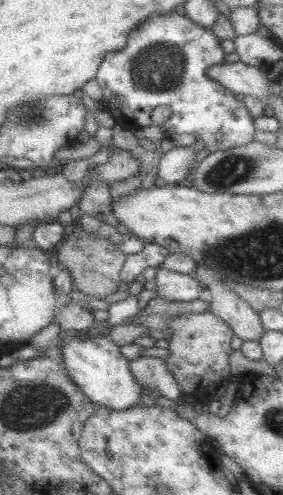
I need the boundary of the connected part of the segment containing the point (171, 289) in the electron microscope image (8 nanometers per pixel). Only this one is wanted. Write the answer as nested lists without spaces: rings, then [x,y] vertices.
[[[163,266],[157,268],[155,283],[157,296],[168,301],[193,302],[207,297],[205,289],[193,276]]]

